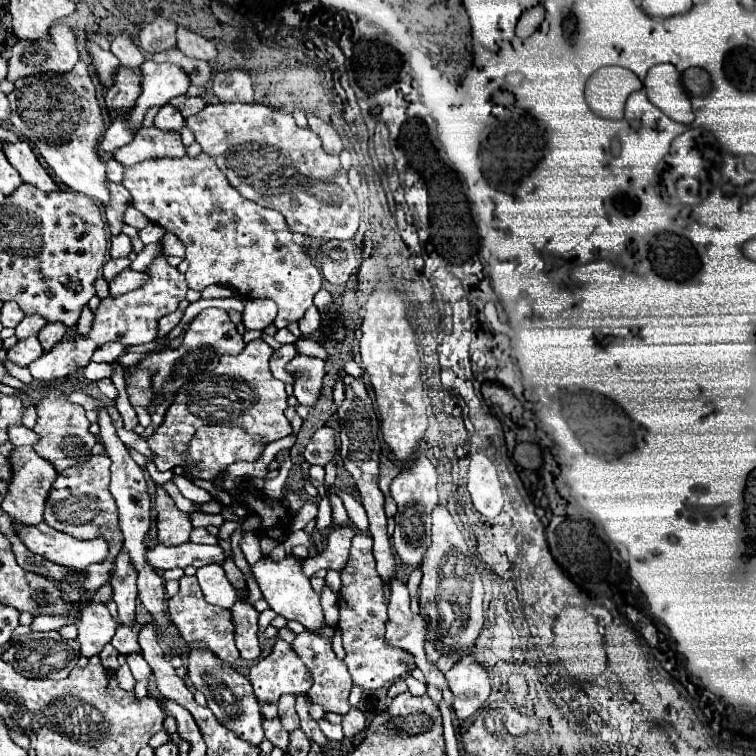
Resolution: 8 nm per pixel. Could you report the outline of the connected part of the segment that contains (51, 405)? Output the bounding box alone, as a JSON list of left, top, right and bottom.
[35,391,97,473]

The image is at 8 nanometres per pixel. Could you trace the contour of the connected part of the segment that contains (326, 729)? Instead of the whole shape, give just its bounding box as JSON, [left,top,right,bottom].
[319,719,343,741]

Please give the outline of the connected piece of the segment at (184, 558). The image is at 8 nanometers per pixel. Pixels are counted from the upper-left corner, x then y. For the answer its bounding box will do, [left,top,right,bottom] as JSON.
[145,541,225,571]

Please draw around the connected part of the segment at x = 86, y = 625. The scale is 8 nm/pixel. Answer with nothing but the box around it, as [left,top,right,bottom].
[77,585,117,657]

